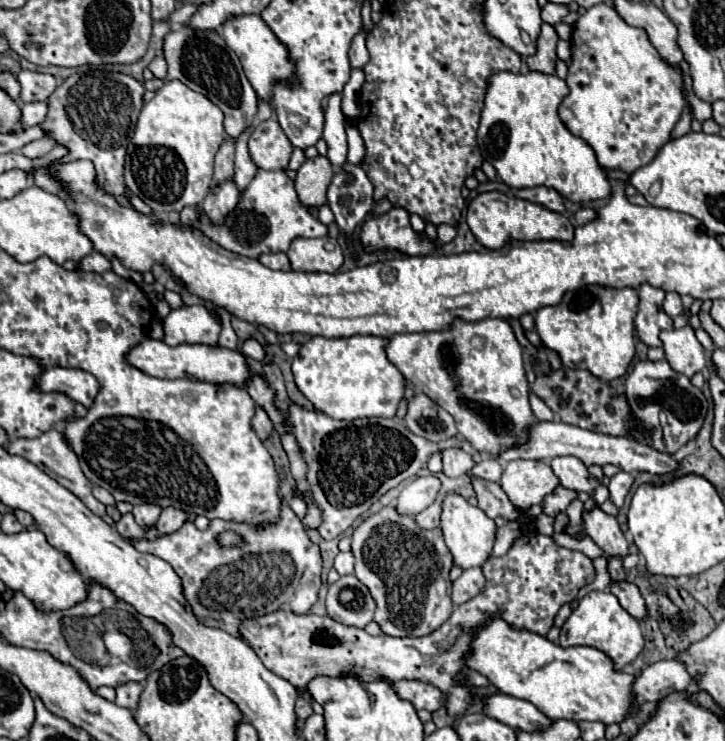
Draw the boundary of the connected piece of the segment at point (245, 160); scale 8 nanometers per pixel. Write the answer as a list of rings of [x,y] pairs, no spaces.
[[[251,125],[251,129],[243,131],[243,137],[239,137],[237,151],[235,151],[235,175],[233,177],[235,177],[235,183],[239,185],[241,191],[249,185],[249,181],[257,173],[257,167],[255,167],[255,163],[251,161],[251,157],[247,153],[247,139],[249,139],[251,133],[253,133],[253,125]]]

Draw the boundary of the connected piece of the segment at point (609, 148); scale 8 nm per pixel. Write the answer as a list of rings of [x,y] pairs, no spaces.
[[[611,3],[593,5],[577,19],[573,25],[571,45],[573,57],[569,75],[565,79],[569,85],[569,95],[559,105],[559,117],[573,135],[585,139],[593,147],[603,169],[621,169],[625,173],[633,173],[635,169],[647,165],[669,141],[671,129],[683,113],[685,95],[681,91],[681,75],[659,57],[659,51],[651,45],[647,31],[627,25]]]

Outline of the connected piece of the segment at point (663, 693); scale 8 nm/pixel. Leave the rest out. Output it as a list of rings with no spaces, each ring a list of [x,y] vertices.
[[[679,659],[671,661],[659,661],[649,665],[643,673],[637,675],[637,681],[633,685],[635,701],[647,703],[647,701],[659,701],[675,691],[685,691],[695,683],[695,679],[687,673],[687,667]]]

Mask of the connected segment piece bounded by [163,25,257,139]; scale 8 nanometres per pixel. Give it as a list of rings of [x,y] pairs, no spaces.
[[[179,25],[179,29],[171,29],[165,35],[163,51],[167,61],[167,81],[177,79],[213,101],[225,113],[225,131],[229,137],[237,139],[239,133],[253,123],[257,113],[257,93],[247,81],[239,57],[227,47],[217,31],[201,31],[191,29],[189,25]]]

